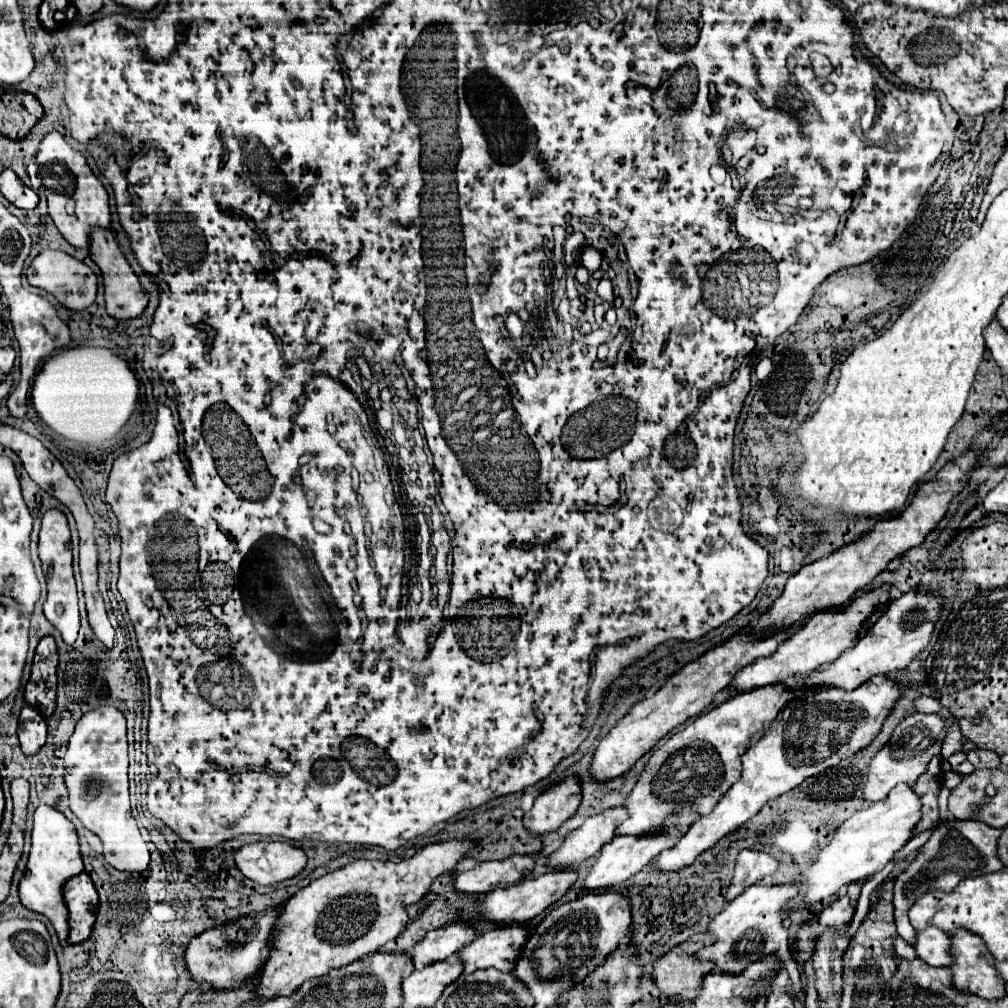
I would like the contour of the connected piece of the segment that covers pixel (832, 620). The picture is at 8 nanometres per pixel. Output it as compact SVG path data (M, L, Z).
M884 583L882 589L874 589L870 593L860 595L858 599L850 601L848 607L844 611L824 611L824 613L816 613L812 619L808 619L800 629L796 629L784 643L780 643L778 649L786 649L786 657L764 657L754 661L748 667L742 667L734 679L732 679L732 689L736 693L748 693L756 687L766 687L766 685L776 685L776 683L784 683L786 679L794 677L794 675L808 675L816 669L820 669L822 665L838 659L838 655L850 647L856 645L856 637L858 631L864 623L864 619L874 611L876 605L886 603L890 599L890 585Z

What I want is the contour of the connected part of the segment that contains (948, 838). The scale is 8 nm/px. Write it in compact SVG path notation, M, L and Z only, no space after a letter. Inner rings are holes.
M946 819L938 827L932 829L930 839L920 847L916 859L896 877L894 881L894 919L898 935L912 943L914 927L908 921L910 907L926 893L926 891L954 891L956 885L966 877L978 877L994 871L1002 871L1004 865L996 857L996 841L1000 837L1000 829L988 827L980 821L960 821Z

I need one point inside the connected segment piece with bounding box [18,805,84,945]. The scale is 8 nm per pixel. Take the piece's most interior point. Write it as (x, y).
(54, 858)

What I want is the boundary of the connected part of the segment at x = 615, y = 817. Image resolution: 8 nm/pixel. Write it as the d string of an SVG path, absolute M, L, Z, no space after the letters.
M624 807L608 809L600 815L588 817L586 823L580 829L574 829L566 835L564 843L548 857L550 867L572 867L580 865L588 857L596 855L602 845L614 839L614 829L628 819L628 813Z

